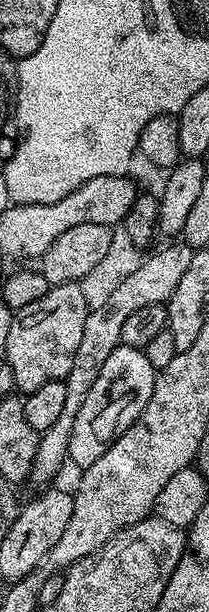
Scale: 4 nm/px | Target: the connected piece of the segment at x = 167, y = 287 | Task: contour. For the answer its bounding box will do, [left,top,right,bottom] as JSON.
[29,243,193,487]

